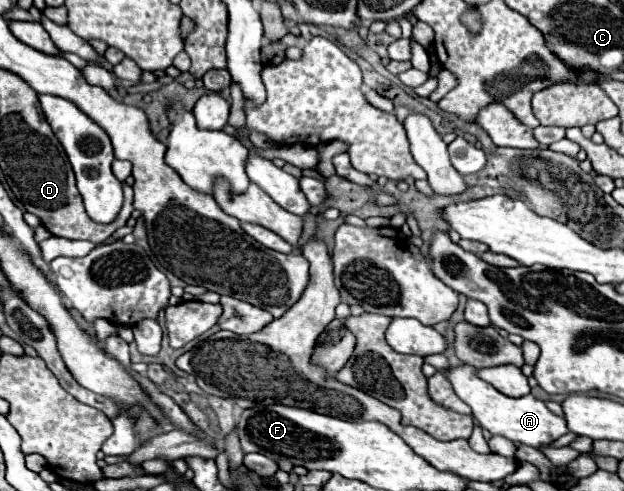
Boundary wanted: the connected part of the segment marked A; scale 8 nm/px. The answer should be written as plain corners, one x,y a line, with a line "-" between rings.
464,363
458,367
448,367
446,371
442,371
446,375
446,379
452,383
454,393
472,409
472,417
476,419
476,423
490,431
492,435
502,435
514,443
522,443
522,445
530,445
530,447
540,447
542,451
548,449
548,445
558,439
560,435
568,433
566,421
564,417
554,415
544,401
536,399
534,395
526,395
526,397
518,397
512,399
508,395
502,395
498,389
490,387
490,383
486,383
484,379
478,377
478,369

